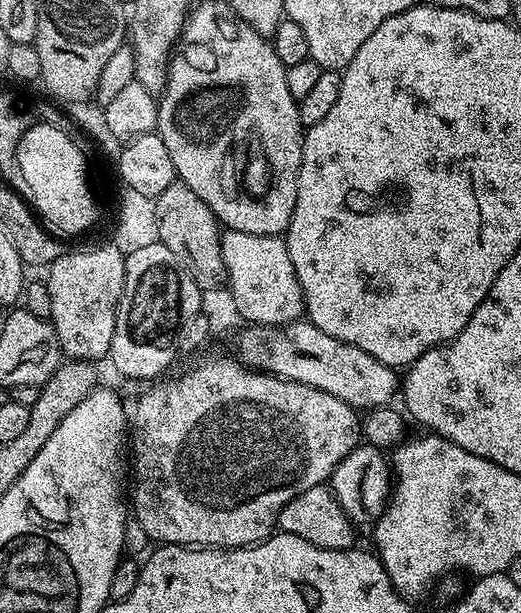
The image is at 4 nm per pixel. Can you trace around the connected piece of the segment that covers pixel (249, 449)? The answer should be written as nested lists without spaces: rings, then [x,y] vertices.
[[[229,355],[229,356],[230,356],[230,357],[228,357],[228,356],[220,356],[220,357],[218,357],[218,358],[217,358],[217,360],[204,360],[204,361],[202,361],[202,362],[201,362],[201,364],[200,364],[200,365],[198,365],[198,366],[197,366],[197,368],[192,368],[192,369],[190,369],[190,370],[189,370],[189,372],[188,372],[188,373],[186,373],[186,374],[185,374],[185,376],[180,376],[180,377],[178,377],[178,378],[177,378],[177,380],[176,380],[176,381],[174,381],[174,382],[173,382],[173,384],[168,384],[168,385],[164,385],[164,384],[160,384],[160,383],[157,383],[157,384],[156,384],[156,385],[155,385],[155,386],[152,386],[152,387],[156,387],[156,386],[157,386],[157,388],[152,388],[152,389],[150,389],[150,390],[149,390],[149,392],[148,392],[148,393],[146,393],[146,394],[145,394],[145,396],[144,396],[144,397],[142,397],[142,398],[141,398],[141,400],[140,400],[140,401],[138,401],[138,402],[137,402],[137,404],[136,404],[136,416],[135,416],[135,412],[134,412],[134,415],[133,415],[133,416],[132,416],[132,417],[131,417],[131,420],[130,420],[130,480],[131,480],[131,484],[130,484],[130,508],[131,508],[131,511],[132,511],[132,508],[133,508],[133,510],[134,510],[134,511],[136,511],[136,512],[133,512],[133,513],[134,513],[134,518],[135,518],[135,519],[136,519],[136,520],[137,520],[137,522],[138,522],[138,523],[140,523],[140,525],[141,525],[141,526],[142,526],[142,530],[146,530],[146,534],[147,534],[147,535],[148,535],[148,539],[149,539],[149,541],[152,541],[152,542],[155,542],[155,543],[156,543],[156,544],[157,544],[157,545],[160,545],[160,546],[163,546],[163,545],[165,545],[165,544],[182,544],[182,545],[185,545],[185,546],[195,546],[195,547],[197,547],[197,548],[247,548],[247,547],[248,547],[248,545],[249,545],[249,544],[258,544],[258,543],[260,543],[260,541],[262,541],[262,540],[266,540],[266,539],[268,539],[268,537],[269,537],[269,536],[271,536],[271,535],[273,535],[273,532],[274,532],[274,529],[275,529],[275,528],[276,528],[276,527],[277,527],[277,523],[276,523],[276,519],[277,519],[277,518],[278,518],[278,514],[279,514],[279,513],[280,513],[280,511],[281,511],[281,510],[282,510],[282,506],[286,506],[286,502],[290,502],[290,498],[294,498],[294,497],[295,497],[295,496],[297,496],[297,495],[298,495],[298,494],[302,494],[302,493],[303,493],[303,492],[305,492],[305,491],[306,491],[306,490],[310,490],[310,489],[311,489],[311,488],[313,488],[313,487],[314,487],[314,486],[318,486],[318,485],[319,485],[319,484],[324,484],[324,483],[325,483],[325,481],[327,481],[327,480],[328,480],[328,479],[329,479],[329,477],[331,477],[331,474],[332,474],[332,471],[333,471],[333,470],[334,470],[334,469],[336,469],[336,467],[337,467],[337,466],[338,466],[338,462],[342,462],[342,458],[346,458],[346,454],[350,454],[350,450],[354,450],[354,449],[355,449],[355,448],[357,448],[357,447],[358,447],[358,445],[359,445],[359,444],[360,444],[360,443],[361,443],[361,440],[362,440],[362,435],[361,435],[361,423],[362,423],[362,420],[361,420],[361,417],[360,417],[360,416],[359,416],[359,415],[358,415],[358,412],[357,412],[357,409],[355,409],[355,408],[352,408],[352,407],[351,407],[351,406],[349,406],[349,404],[347,404],[347,403],[346,403],[346,402],[342,402],[342,398],[334,398],[334,394],[330,394],[330,393],[329,393],[329,392],[327,392],[327,391],[326,391],[326,390],[318,390],[318,389],[317,389],[317,388],[315,388],[315,387],[314,387],[314,386],[306,386],[306,385],[305,385],[305,384],[303,384],[303,383],[302,383],[302,382],[298,382],[298,381],[297,381],[297,380],[284,380],[284,379],[283,379],[283,378],[282,378],[282,377],[280,377],[280,376],[274,376],[274,375],[271,375],[271,374],[269,374],[269,373],[267,373],[267,372],[257,372],[257,371],[255,371],[255,370],[253,370],[253,369],[250,369],[250,368],[245,368],[245,367],[244,367],[244,365],[243,365],[243,364],[241,364],[241,363],[240,363],[240,361],[239,361],[239,359],[236,359],[236,358],[233,358],[233,357],[232,357],[232,356],[231,356],[231,355]]]

